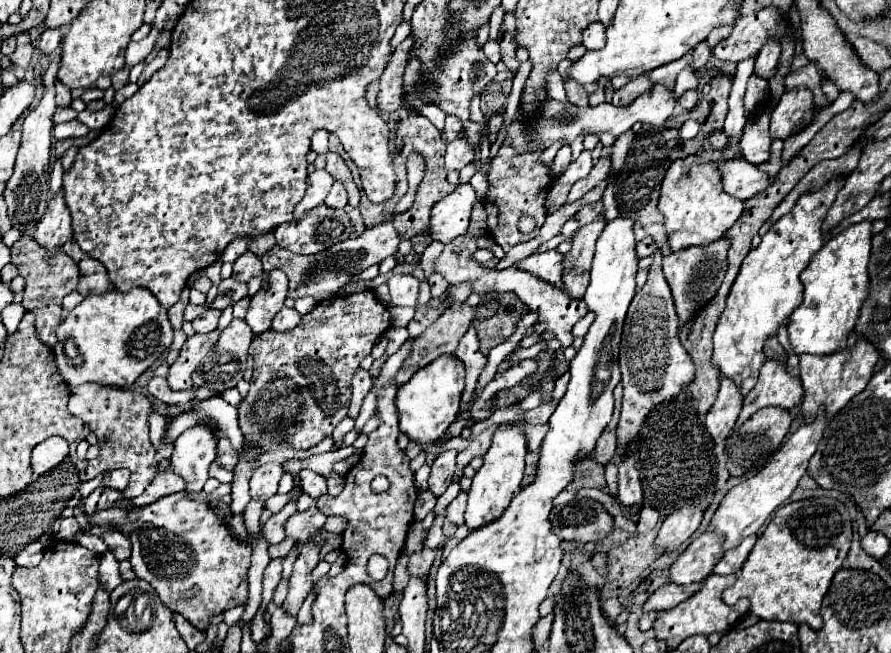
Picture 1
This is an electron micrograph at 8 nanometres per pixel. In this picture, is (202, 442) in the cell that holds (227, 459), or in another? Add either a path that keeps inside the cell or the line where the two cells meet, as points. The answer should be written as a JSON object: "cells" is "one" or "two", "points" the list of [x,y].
{"cells":"two","points":[[197,424],[205,425],[207,428],[211,429],[212,436],[213,438],[215,438],[215,462]]}

